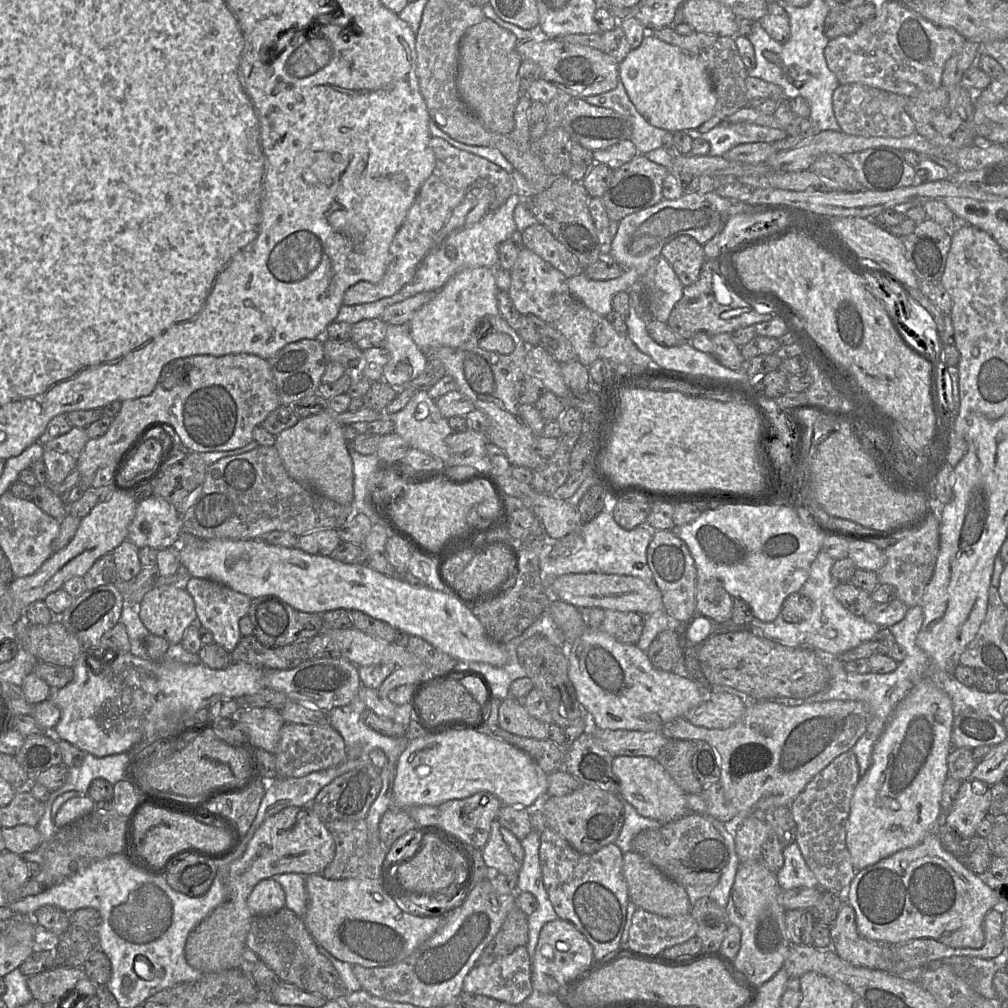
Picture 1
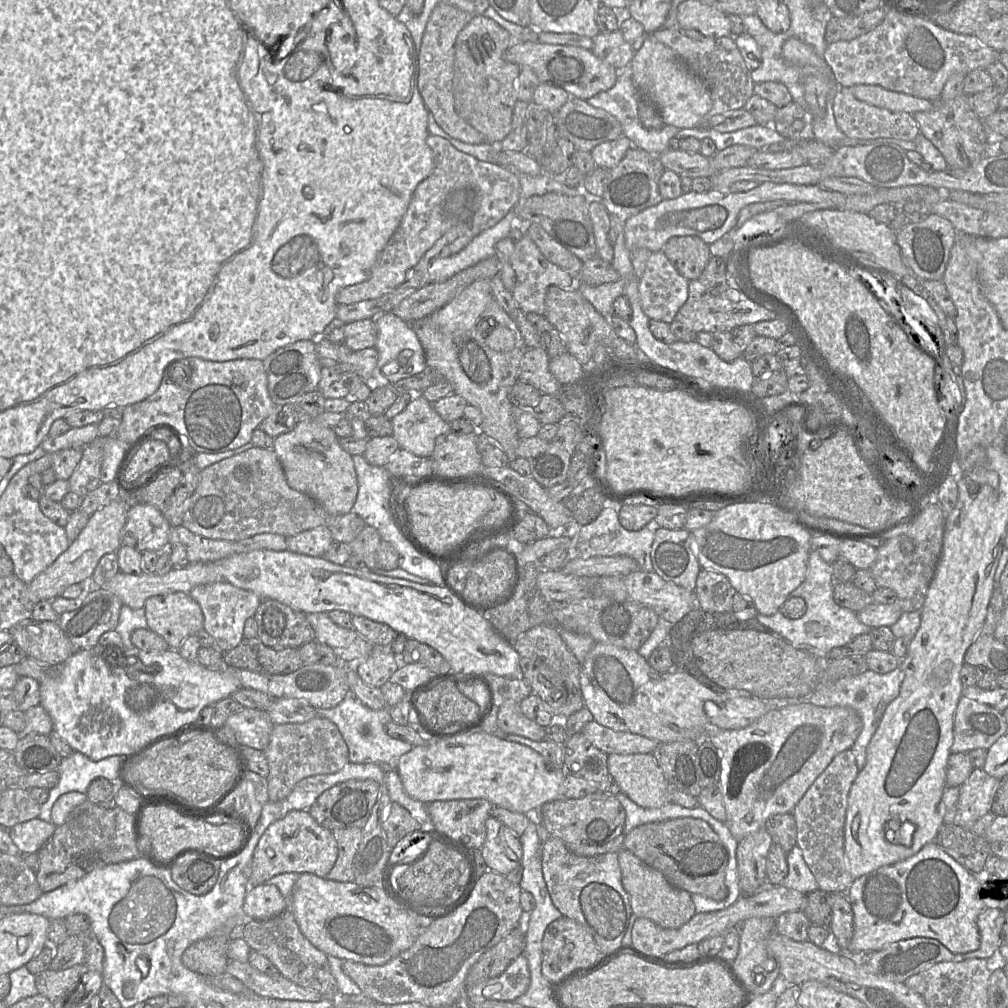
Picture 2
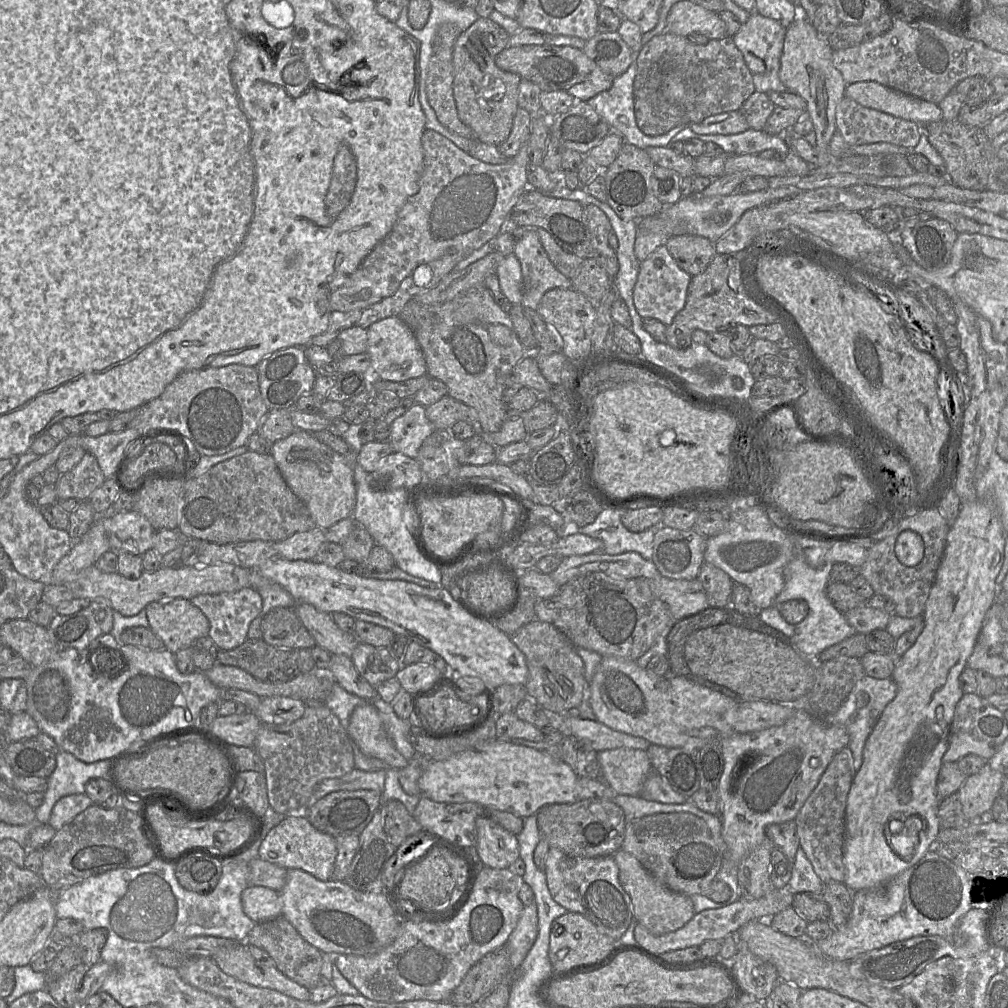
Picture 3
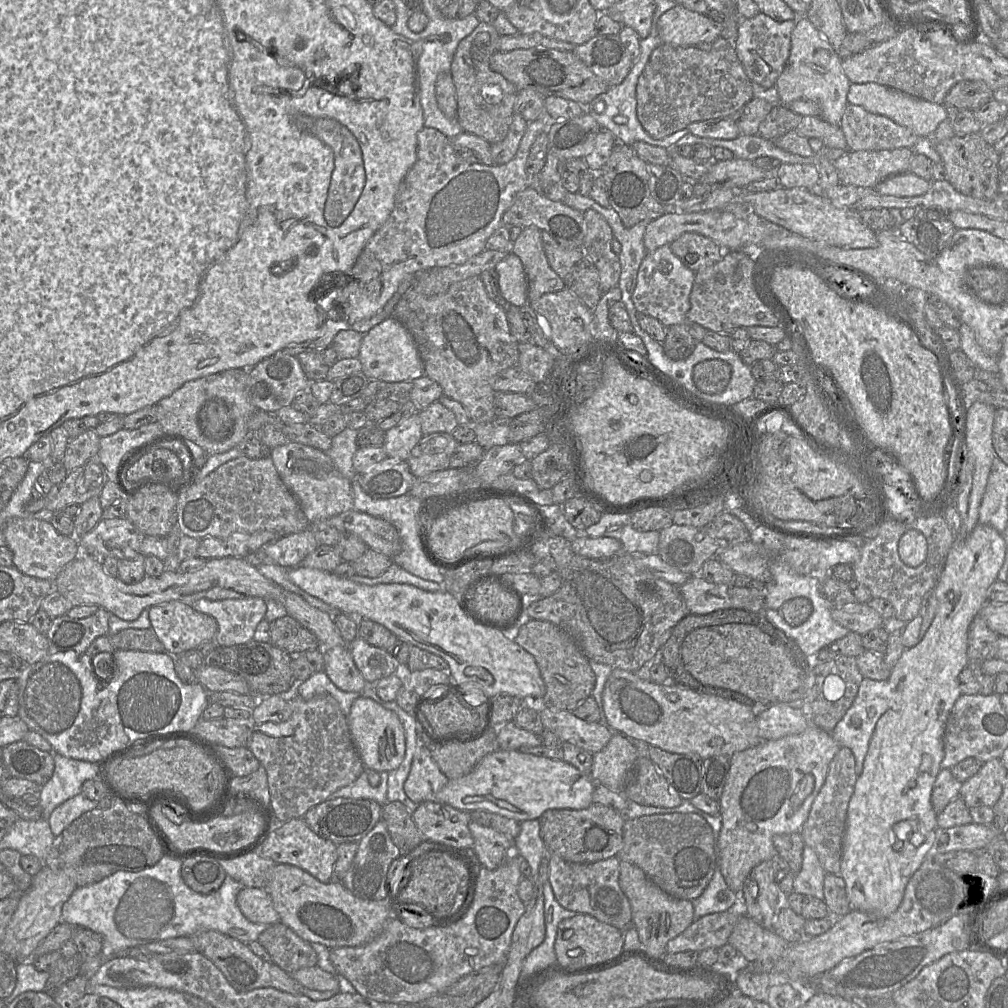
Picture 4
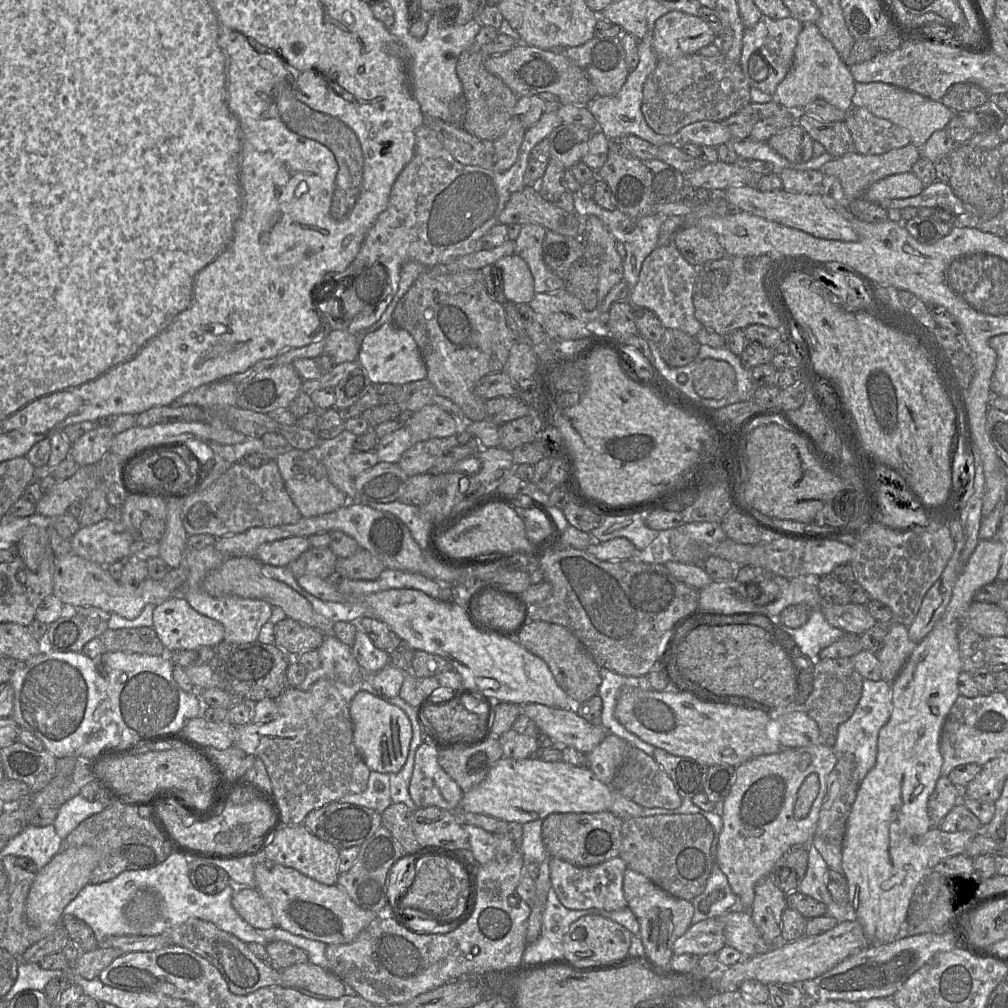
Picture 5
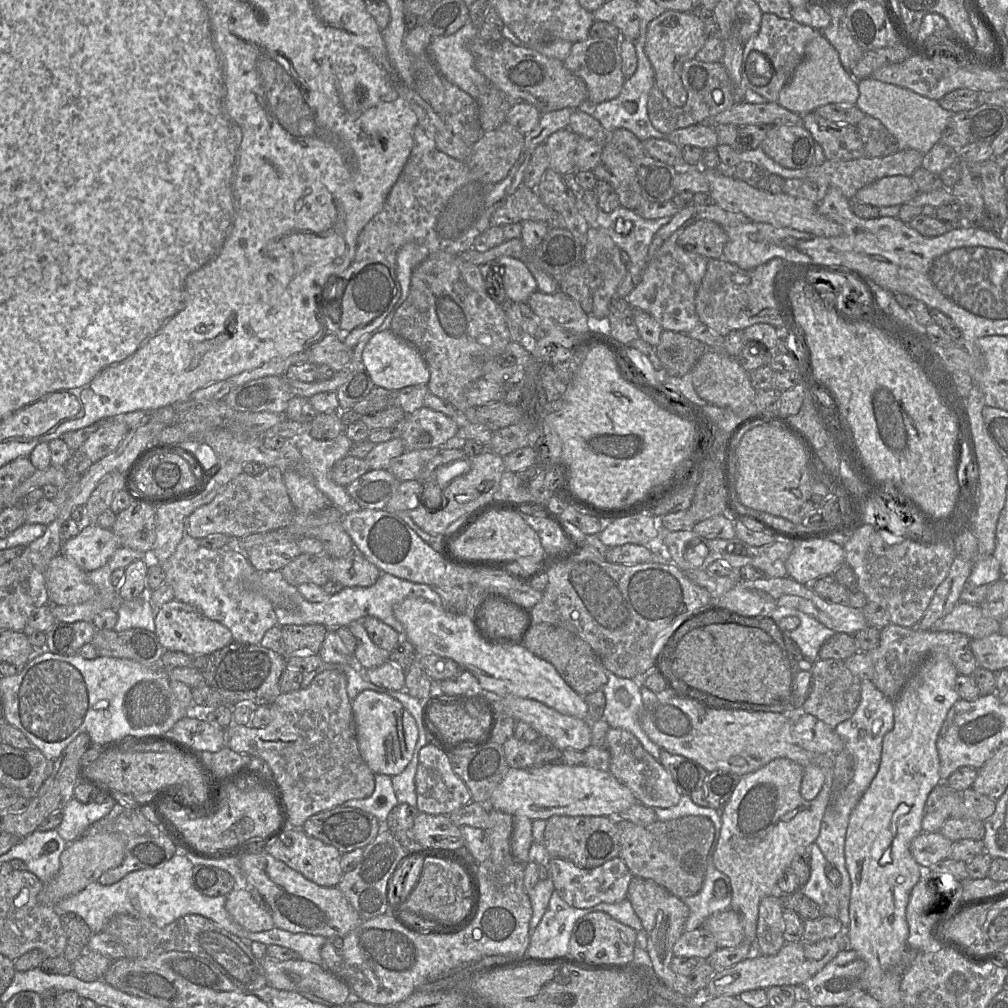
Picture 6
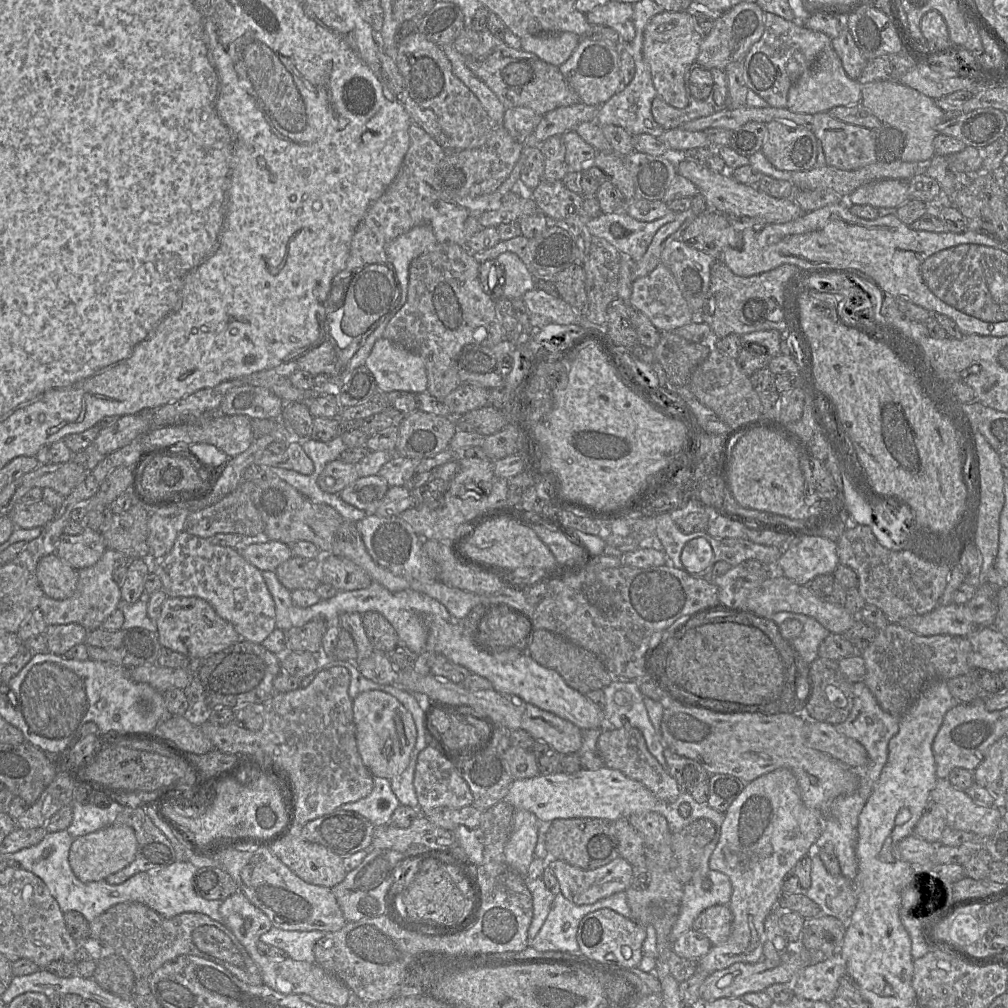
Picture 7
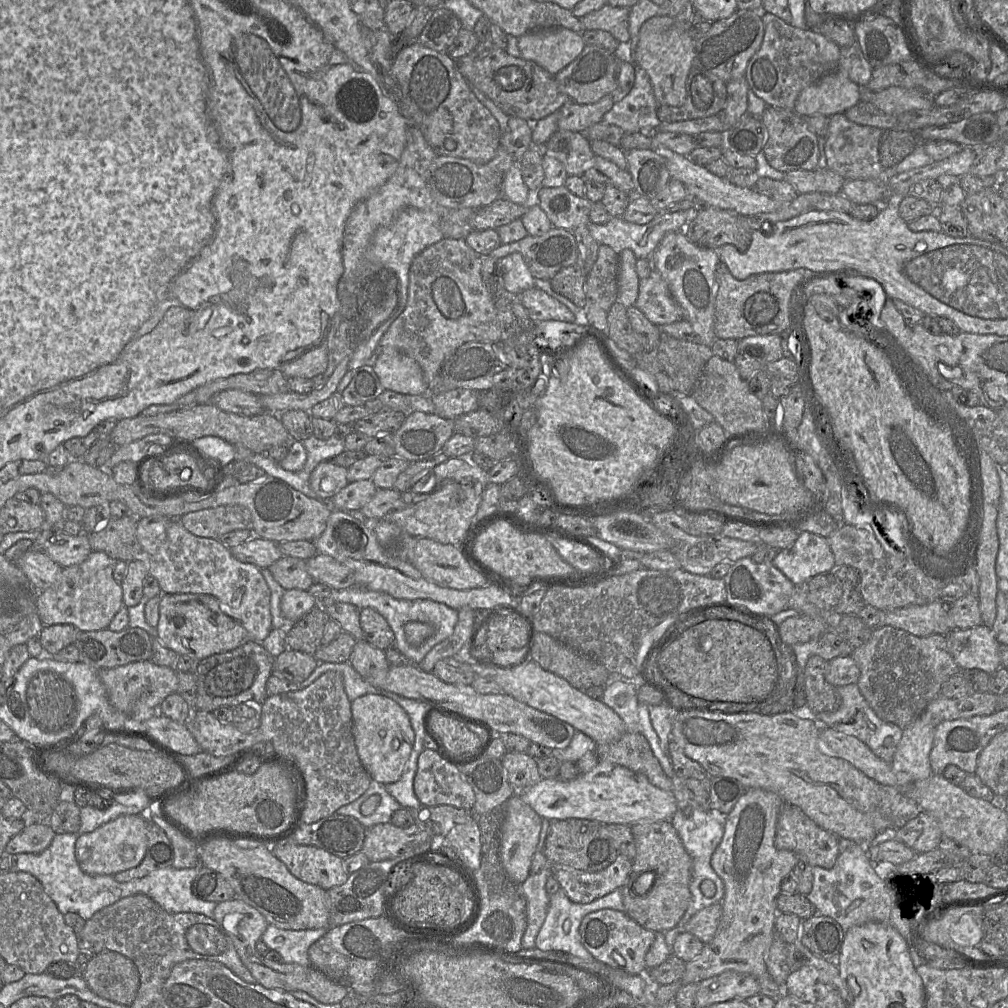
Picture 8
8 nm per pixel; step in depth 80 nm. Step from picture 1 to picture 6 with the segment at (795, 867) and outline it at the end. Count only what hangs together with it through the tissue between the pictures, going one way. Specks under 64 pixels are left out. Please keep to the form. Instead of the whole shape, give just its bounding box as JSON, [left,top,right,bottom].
[800,843,839,918]

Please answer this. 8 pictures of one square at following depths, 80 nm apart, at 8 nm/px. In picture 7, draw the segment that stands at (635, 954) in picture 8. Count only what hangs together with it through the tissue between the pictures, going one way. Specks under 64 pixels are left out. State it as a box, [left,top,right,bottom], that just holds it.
[576,908,646,968]

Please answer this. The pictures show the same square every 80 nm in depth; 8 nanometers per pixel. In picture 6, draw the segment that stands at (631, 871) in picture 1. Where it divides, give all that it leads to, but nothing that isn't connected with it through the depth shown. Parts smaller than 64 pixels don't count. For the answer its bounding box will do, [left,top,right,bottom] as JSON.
[627,876,689,993]

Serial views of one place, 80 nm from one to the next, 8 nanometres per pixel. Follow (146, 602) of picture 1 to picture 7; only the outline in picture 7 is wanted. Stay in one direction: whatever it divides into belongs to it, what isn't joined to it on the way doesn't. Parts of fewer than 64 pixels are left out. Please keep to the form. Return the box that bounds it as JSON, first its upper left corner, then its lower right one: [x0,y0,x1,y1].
[155,597,240,659]

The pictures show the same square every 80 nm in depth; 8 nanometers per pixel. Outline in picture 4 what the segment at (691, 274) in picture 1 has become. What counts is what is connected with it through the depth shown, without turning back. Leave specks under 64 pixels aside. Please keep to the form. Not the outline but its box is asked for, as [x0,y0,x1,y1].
[670,232,724,272]

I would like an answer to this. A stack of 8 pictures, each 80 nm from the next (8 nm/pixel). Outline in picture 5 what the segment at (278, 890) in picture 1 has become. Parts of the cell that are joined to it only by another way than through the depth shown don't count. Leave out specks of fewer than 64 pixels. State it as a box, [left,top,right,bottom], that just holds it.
[232,887,275,928]

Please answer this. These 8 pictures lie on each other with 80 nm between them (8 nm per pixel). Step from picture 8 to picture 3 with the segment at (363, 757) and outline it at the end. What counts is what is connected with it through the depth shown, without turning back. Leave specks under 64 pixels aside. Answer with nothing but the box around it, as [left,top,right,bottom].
[347,705,407,769]

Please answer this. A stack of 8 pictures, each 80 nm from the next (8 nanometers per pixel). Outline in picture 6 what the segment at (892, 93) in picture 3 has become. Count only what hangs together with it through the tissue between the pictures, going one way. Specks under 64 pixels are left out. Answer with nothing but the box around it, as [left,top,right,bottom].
[856,77,952,154]

